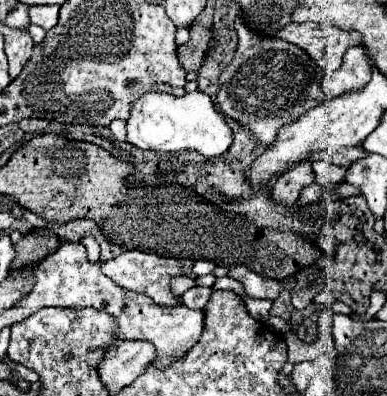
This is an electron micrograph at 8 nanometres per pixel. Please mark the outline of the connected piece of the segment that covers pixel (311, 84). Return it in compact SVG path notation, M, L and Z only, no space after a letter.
M241 18L235 22L235 30L239 34L239 46L233 64L229 64L219 78L217 100L225 116L235 118L247 128L253 140L269 146L281 126L297 120L325 100L319 86L323 70L301 48L281 38L255 36L253 30L245 28Z

